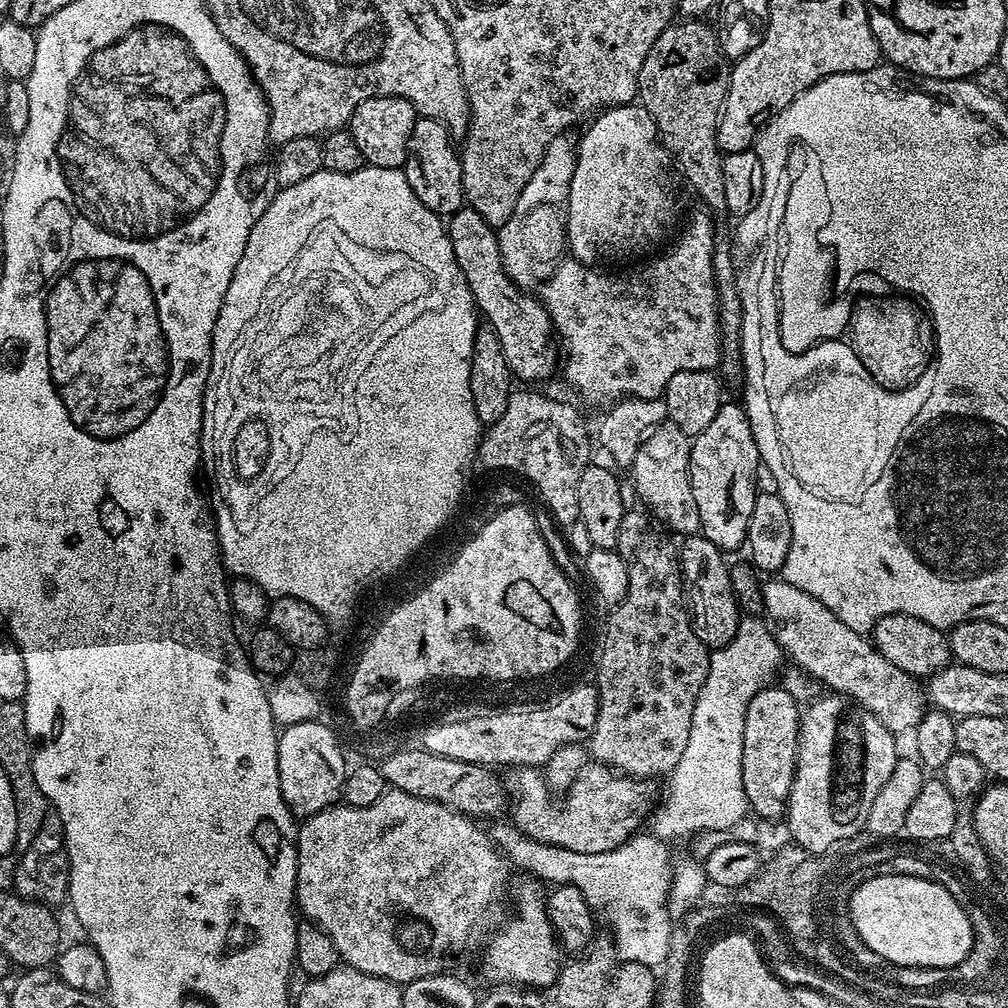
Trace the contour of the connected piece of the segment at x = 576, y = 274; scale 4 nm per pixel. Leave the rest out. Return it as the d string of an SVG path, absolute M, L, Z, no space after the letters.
M707 211L696 212L688 220L688 225L684 228L684 233L680 236L680 241L673 246L669 252L661 254L657 260L649 262L645 268L640 268L637 272L628 272L625 276L615 276L612 272L599 272L599 267L589 266L575 258L565 258L560 261L551 276L539 285L538 296L542 301L548 317L552 319L552 327L558 337L559 347L568 357L563 357L562 372L568 379L568 384L585 400L588 404L604 404L616 402L623 397L636 397L638 399L658 399L663 397L666 382L674 378L682 370L709 370L719 369L720 366L720 330L719 314L716 306L716 290L714 278L714 266L712 265L712 251L714 250L714 220Z

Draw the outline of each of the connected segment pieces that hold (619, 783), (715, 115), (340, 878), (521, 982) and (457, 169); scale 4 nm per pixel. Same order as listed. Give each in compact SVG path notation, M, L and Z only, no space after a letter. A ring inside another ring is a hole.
M590 762L582 766L578 778L563 793L564 800L554 798L543 775L536 770L523 773L520 780L520 820L518 826L532 840L553 844L581 854L602 854L622 846L635 836L639 824L653 811L652 788L647 779L617 774L606 764Z
M680 18L668 25L650 46L636 79L639 103L656 124L656 135L674 161L679 175L688 172L684 156L721 153L716 131L728 93L730 64L720 48L719 35L700 18Z
M388 790L388 791L385 791L385 794L384 794L384 796L383 796L383 797L382 797L382 798L378 798L378 802L374 802L374 806L358 806L358 807L357 807L357 808L355 808L355 807L354 807L354 806L350 806L350 805L349 805L349 804L346 804L346 803L343 803L343 802L340 802L340 803L337 803L337 804L336 804L336 805L335 805L335 806L333 806L333 807L330 807L330 808L327 808L327 809L326 809L326 810L322 810L322 811L321 811L321 812L319 812L319 813L318 813L318 814L314 814L314 815L313 815L313 816L310 816L310 817L307 817L307 819L305 819L305 820L304 820L304 821L303 821L303 823L301 823L301 824L300 824L300 825L299 825L299 828L298 828L298 835L297 835L297 837L296 837L296 898L295 898L295 903L296 903L296 904L297 904L297 905L298 905L298 908L299 908L299 911L300 911L300 912L301 912L301 913L303 913L303 912L302 912L302 911L304 911L304 912L305 912L305 914L306 914L306 915L308 915L308 916L305 916L305 917L307 917L307 919L308 919L308 920L309 920L309 921L311 921L311 923L313 923L313 924L316 924L316 925L317 925L317 926L319 926L319 928L320 928L320 929L322 929L322 931L324 931L324 932L325 932L325 933L326 933L326 934L330 934L330 938L331 938L331 939L332 939L332 941L333 941L333 942L334 942L334 946L335 946L335 947L336 947L336 949L337 949L337 950L338 950L338 954L339 954L339 955L340 955L340 958L341 958L341 961L343 961L343 963L344 963L344 964L345 964L345 965L347 965L347 967L349 967L349 968L357 968L357 969L358 969L358 970L362 970L362 971L363 971L363 972L365 972L365 973L366 973L366 974L374 974L374 975L375 975L375 976L381 976L381 977L382 977L382 978L386 978L386 979L387 979L387 980L392 980L392 981L393 981L393 982L395 982L395 984L398 984L398 985L401 985L401 986L403 986L403 985L405 985L405 984L408 984L408 983L409 983L409 982L410 982L410 981L411 981L411 980L417 980L417 979L418 979L418 978L422 978L422 977L423 977L423 976L433 976L433 975L435 975L435 974L436 974L436 973L439 973L439 972L440 972L440 971L441 971L441 969L443 969L443 968L444 968L444 967L445 967L445 966L443 966L443 964L444 964L444 959L446 959L446 958L447 958L447 956L448 956L448 955L450 955L450 954L451 954L451 952L452 952L452 951L456 951L456 952L460 952L460 951L462 951L462 950L463 950L463 948L464 948L464 947L466 947L466 946L467 946L467 944L468 944L468 943L470 943L470 942L471 942L471 940L472 940L472 939L474 939L474 938L475 938L475 936L476 936L476 931L478 931L478 930L479 930L479 928L480 928L480 923L482 923L482 922L483 922L483 920L484 920L484 915L486 915L486 914L487 914L487 912L488 912L488 907L490 907L490 906L491 906L491 904L492 904L492 899L496 899L496 900L498 900L498 899L500 899L500 898L501 898L501 897L502 897L502 896L503 896L503 894L504 894L504 887L506 887L506 886L507 886L507 884L508 884L508 868L509 868L509 865L508 865L508 864L507 864L507 863L506 863L506 860L505 860L505 857L504 857L504 856L502 856L502 855L501 855L501 853L500 853L500 850L499 850L499 848L497 848L497 847L496 847L496 845L495 845L495 844L493 844L493 843L492 843L492 839L491 839L491 838L490 838L490 837L489 837L489 836L488 836L488 833L487 833L487 831L485 831L485 829L484 829L484 828L483 828L483 827L482 827L482 828L481 828L481 829L480 829L480 828L479 828L479 826L478 826L478 825L476 825L476 824L479 824L479 823L477 823L477 821L476 821L476 820L475 820L475 819L473 819L473 817L470 817L470 816L464 816L464 815L463 815L463 814L462 814L462 813L460 813L460 812L456 812L456 811L455 811L455 810L453 810L453 809L452 809L452 808L448 808L448 807L446 807L446 805L444 805L444 804L439 804L439 803L438 803L438 802L434 802L434 801L433 801L433 800L424 800L424 799L423 799L423 798L421 798L421 797L414 797L414 796L411 796L411 795L410 795L410 794L408 794L408 793L404 793L404 792L399 792L399 791L395 791L395 790ZM380 830L382 830L382 834L384 834L384 832L386 832L386 834L396 834L396 838L400 838L400 842L396 842L396 844L394 844L394 846L388 846L388 844L386 844L386 842L388 842L388 836L386 836L386 834L384 834L384 842L382 842L382 844L380 844L380 840L378 840L378 834L380 834ZM392 850L394 850L394 852L396 852L396 854L400 854L400 856L404 856L404 854L406 854L406 856L408 856L408 858L406 858L406 860L408 860L408 866L410 866L410 864L412 864L412 880L410 880L410 876L406 876L406 878L404 878L404 876L402 876L402 872L392 872L392 866L394 866L394 864L392 864L392 860L400 860L400 864L402 864L402 858L390 858L390 852L392 852Z
M528 881L516 892L516 917L508 920L492 936L484 952L484 972L500 986L523 986L533 990L548 990L556 983L562 967L558 937L548 921L545 897L536 889L537 881Z
M417 118L410 134L408 156L404 159L402 169L404 177L410 182L410 190L418 194L422 206L426 206L441 218L454 215L466 204L460 153L457 145L452 144L455 144L454 137L446 130L446 126L433 120Z

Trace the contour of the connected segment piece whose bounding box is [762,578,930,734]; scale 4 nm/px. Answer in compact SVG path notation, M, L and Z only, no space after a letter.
M768 578L762 584L764 590L764 611L767 623L774 629L776 640L780 643L783 655L788 656L800 668L805 668L816 680L825 684L825 689L841 696L849 696L857 704L861 704L882 726L895 734L907 728L915 728L918 722L929 711L930 701L917 677L906 674L894 666L894 662L886 662L882 654L876 651L876 645L871 639L865 638L861 633L850 630L840 619L834 615L818 598L806 594L798 586L786 582L782 578Z

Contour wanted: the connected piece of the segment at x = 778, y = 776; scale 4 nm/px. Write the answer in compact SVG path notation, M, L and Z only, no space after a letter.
M766 687L758 694L754 694L754 698L750 698L742 734L742 790L746 790L749 809L764 822L776 820L779 816L781 819L787 813L788 795L794 782L796 759L800 749L801 705L796 705L795 698L786 689L776 687Z

